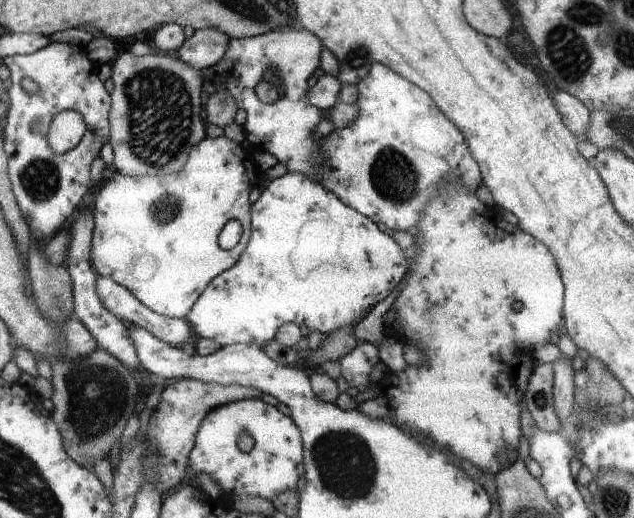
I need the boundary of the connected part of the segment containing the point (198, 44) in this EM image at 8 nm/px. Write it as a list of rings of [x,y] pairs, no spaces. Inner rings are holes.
[[[214,27],[195,30],[191,38],[183,41],[177,57],[197,71],[213,67],[223,59],[229,39],[230,37]]]

